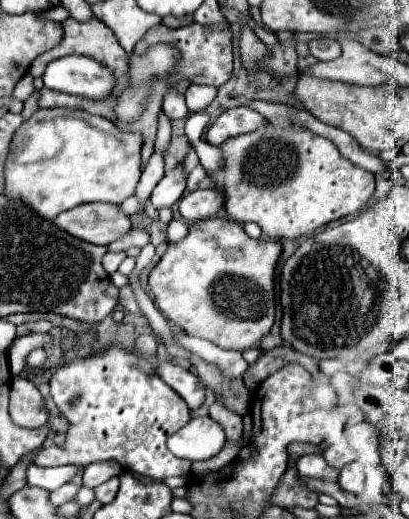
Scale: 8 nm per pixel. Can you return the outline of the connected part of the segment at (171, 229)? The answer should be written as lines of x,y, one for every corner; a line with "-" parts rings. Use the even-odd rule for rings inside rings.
171,220
167,228
167,238
169,242
177,242
183,239
188,233
188,226
179,221

